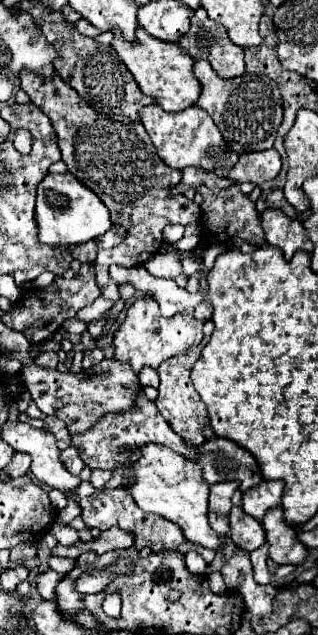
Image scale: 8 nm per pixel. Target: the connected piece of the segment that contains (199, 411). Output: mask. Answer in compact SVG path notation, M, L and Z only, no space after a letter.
M207 320L205 326L203 326L203 340L199 346L195 348L189 348L187 352L183 352L181 356L173 356L169 360L165 360L157 372L159 372L159 378L161 378L161 384L159 384L159 396L155 400L161 416L171 424L173 430L179 432L179 436L183 436L185 440L189 440L189 444L203 444L205 442L205 436L203 436L203 428L209 424L209 412L207 412L207 406L201 402L201 396L197 394L189 374L191 374L191 368L193 364L197 362L197 358L201 356L201 350L203 346L207 344L207 340L211 338L211 332L213 332L213 322Z

